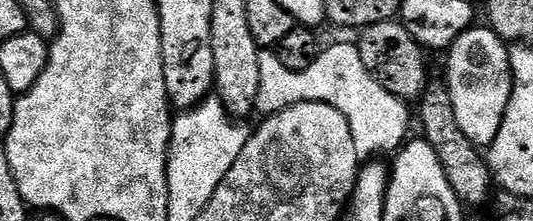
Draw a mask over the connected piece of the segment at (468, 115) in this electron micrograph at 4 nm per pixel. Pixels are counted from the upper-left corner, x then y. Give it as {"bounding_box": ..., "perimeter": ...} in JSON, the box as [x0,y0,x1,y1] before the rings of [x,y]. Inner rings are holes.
{"bounding_box":[446,26,512,146],"perimeter":[[[473,26],[463,32],[446,52],[446,83],[454,102],[454,114],[458,114],[458,126],[462,126],[462,134],[466,134],[466,138],[470,138],[477,146],[490,145],[494,138],[498,138],[498,130],[512,93],[509,45],[491,27],[483,27]]]}

